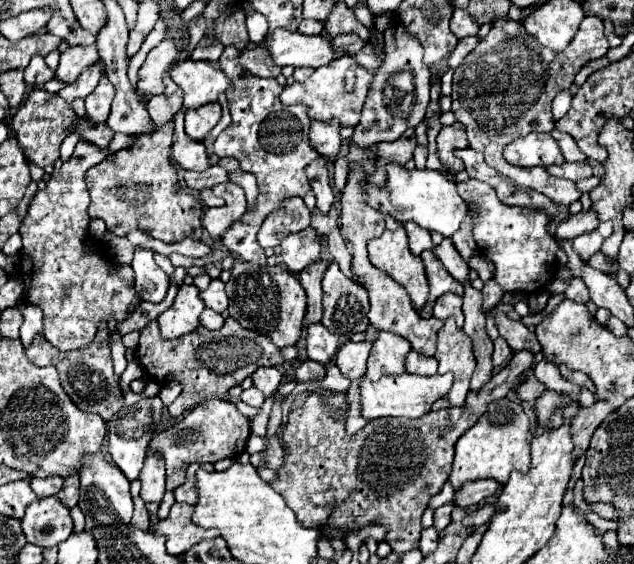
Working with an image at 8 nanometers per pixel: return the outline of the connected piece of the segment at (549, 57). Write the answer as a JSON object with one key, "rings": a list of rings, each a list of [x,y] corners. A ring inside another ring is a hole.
{"rings":[[[586,16],[580,24],[578,36],[574,36],[562,52],[542,48],[542,44],[538,44],[538,40],[534,40],[520,22],[510,18],[494,20],[490,34],[482,38],[482,42],[454,72],[452,112],[456,120],[466,126],[470,148],[482,152],[486,162],[498,168],[498,172],[510,176],[520,186],[542,192],[556,204],[570,206],[580,200],[582,192],[576,188],[576,182],[552,176],[546,168],[514,168],[508,164],[502,156],[502,142],[510,142],[516,136],[530,132],[550,132],[554,128],[554,118],[550,112],[554,96],[564,88],[570,88],[578,70],[588,60],[602,58],[608,48],[604,26],[598,16]]]}

